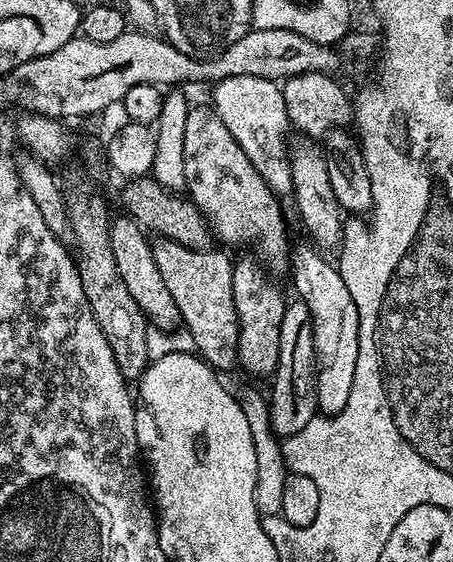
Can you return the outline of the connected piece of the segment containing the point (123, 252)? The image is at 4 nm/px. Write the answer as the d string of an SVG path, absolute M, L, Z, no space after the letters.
M115 216L110 224L110 242L112 243L112 253L116 257L120 279L127 285L132 299L136 300L137 306L140 307L147 320L157 330L175 330L181 324L179 309L156 265L153 246L145 230L128 216Z

